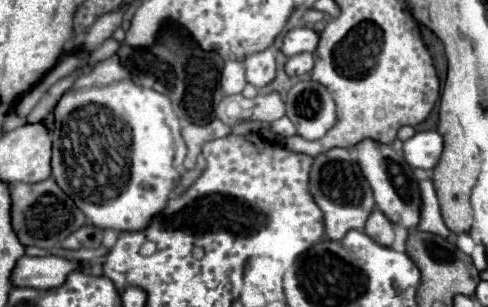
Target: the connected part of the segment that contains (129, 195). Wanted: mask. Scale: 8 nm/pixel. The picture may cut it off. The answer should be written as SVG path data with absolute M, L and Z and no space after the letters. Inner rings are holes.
M80 76L74 86L60 98L58 106L56 106L56 124L54 124L54 134L52 134L52 176L56 180L56 184L74 200L74 204L78 204L78 208L86 214L86 218L100 230L112 228L116 232L134 232L134 230L144 230L150 226L152 218L156 214L160 214L166 208L168 196L170 192L176 188L182 172L184 172L184 156L186 156L186 144L182 140L180 134L180 120L176 116L176 112L172 110L172 102L168 96L156 92L156 90L148 90L132 80L122 80L122 82L114 82L110 86L102 86L102 88L90 88L88 80L84 80L84 76Z

